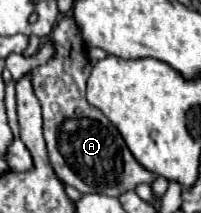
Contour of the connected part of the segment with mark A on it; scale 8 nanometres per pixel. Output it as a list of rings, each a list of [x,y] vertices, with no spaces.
[[[62,16],[52,32],[52,40],[56,54],[44,66],[32,70],[32,84],[42,104],[44,140],[56,176],[82,194],[98,192],[120,196],[122,192],[134,190],[138,184],[152,184],[156,174],[146,170],[132,156],[116,126],[86,100],[86,80],[92,72],[92,64],[84,54],[84,40],[80,40],[80,30],[72,16]]]

